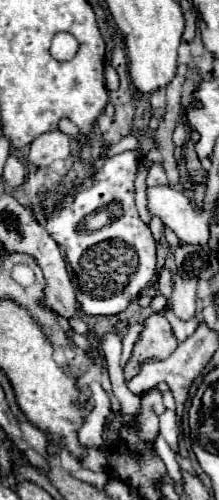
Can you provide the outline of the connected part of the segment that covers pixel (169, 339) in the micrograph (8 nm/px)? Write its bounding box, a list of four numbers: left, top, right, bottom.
[125,314,177,376]

